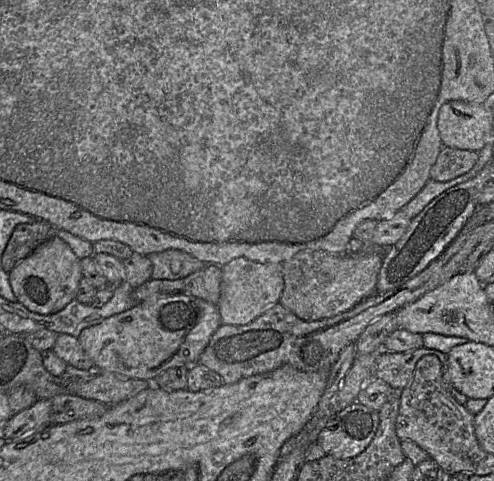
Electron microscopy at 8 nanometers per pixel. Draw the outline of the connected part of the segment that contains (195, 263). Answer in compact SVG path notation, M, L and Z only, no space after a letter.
M181 250L147 255L152 263L151 279L177 280L202 269L206 263Z

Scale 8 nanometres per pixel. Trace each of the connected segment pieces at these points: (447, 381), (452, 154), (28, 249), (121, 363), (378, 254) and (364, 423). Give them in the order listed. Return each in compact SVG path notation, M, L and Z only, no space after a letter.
M421 347L403 353L381 350L376 360L373 378L384 381L392 390L401 391L412 380L417 362L427 355L436 356L440 360L442 385L452 395L454 387L448 372L448 357L435 349Z
M443 146L431 168L430 180L448 181L468 172L477 162L477 151Z
M43 220L18 224L3 251L1 264L9 273L39 245L56 235L57 229Z
M167 293L136 303L124 312L113 315L97 325L87 327L77 338L86 355L94 362L94 374L109 372L123 378L154 383L161 373L171 367L196 364L221 324L217 305L184 293Z
M387 249L332 254L304 251L282 264L284 289L279 303L305 321L319 321L346 312L375 293L382 258Z
M355 402L328 420L316 443L328 456L339 460L351 459L368 447L378 425L378 411Z

